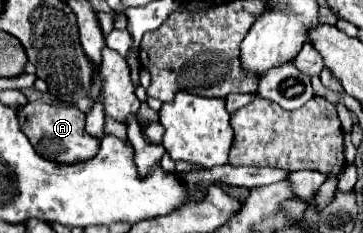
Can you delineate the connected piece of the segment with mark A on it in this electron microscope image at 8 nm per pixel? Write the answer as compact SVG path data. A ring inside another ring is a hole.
M37 100L37 102L27 102L23 108L19 108L17 118L23 134L29 138L35 152L45 160L59 162L59 164L77 164L77 162L91 160L99 150L99 140L91 140L91 136L87 136L83 128L85 114L79 108L73 106L57 108Z

